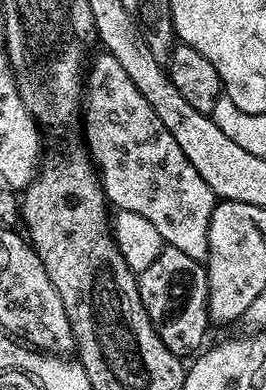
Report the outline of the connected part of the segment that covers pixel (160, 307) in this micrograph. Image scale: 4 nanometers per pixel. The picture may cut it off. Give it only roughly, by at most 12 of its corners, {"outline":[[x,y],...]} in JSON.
{"outline":[[165,247],[139,274],[167,351],[202,348],[206,266]]}

